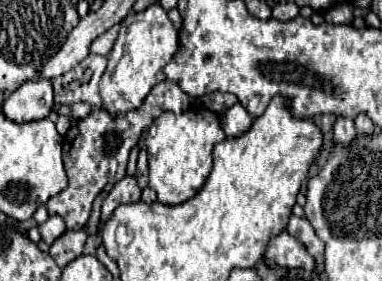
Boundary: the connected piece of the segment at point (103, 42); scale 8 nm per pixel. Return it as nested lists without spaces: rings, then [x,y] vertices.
[[[114,25],[106,33],[102,33],[98,39],[94,39],[94,43],[90,45],[90,51],[92,53],[100,53],[100,55],[108,55],[112,45],[114,45],[114,41],[116,41],[116,35],[118,35],[118,25]]]

